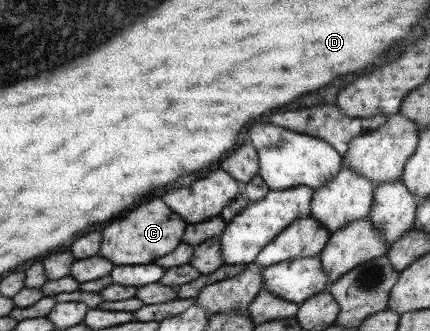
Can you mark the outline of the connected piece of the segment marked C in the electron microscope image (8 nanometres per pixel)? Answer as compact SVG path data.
M154 199L146 205L140 205L134 211L130 211L124 219L110 223L102 231L102 243L100 243L98 255L114 265L152 263L154 255L162 257L180 243L180 237L184 234L186 224L185 221L180 221L179 215L170 213L170 209L160 199Z

